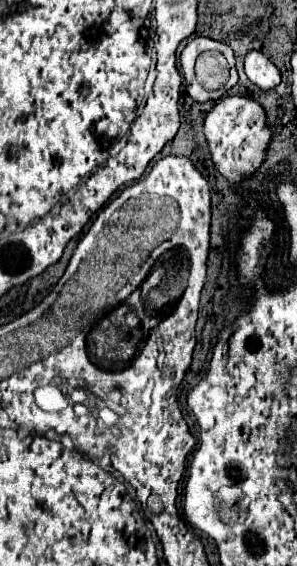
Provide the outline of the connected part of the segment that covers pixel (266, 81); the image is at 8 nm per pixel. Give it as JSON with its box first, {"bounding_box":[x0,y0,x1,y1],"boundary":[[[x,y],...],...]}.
{"bounding_box":[245,50,281,90],"boundary":[[[255,50],[245,56],[245,74],[261,90],[271,90],[281,82],[281,74],[277,66],[261,52],[255,52]]]}

